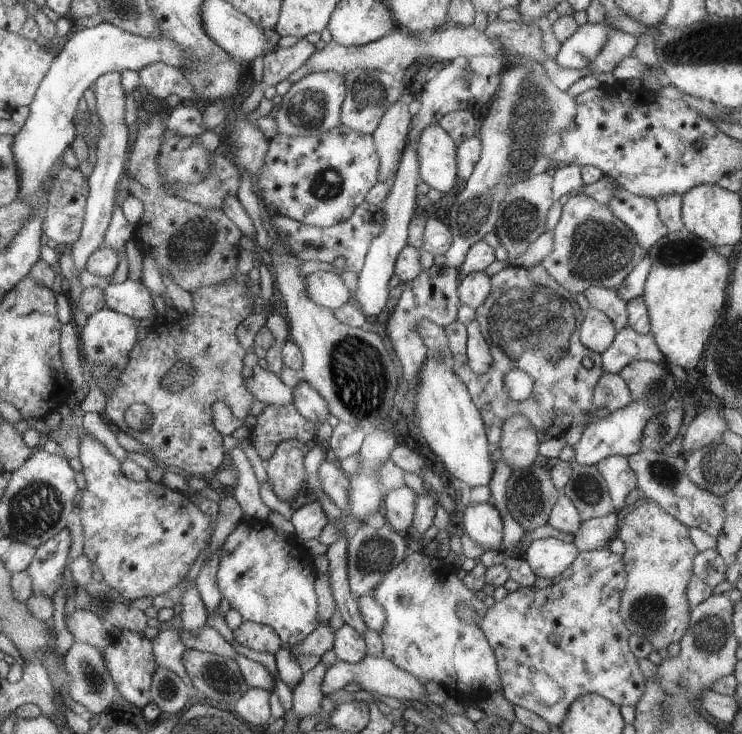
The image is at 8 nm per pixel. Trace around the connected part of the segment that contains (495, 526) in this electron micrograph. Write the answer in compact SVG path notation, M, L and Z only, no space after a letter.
M491 499L469 503L461 517L464 533L481 550L497 550L501 546L501 517Z

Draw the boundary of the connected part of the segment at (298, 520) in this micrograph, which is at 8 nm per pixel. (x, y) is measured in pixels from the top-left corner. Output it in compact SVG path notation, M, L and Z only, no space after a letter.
M317 501L304 504L293 511L290 521L294 528L294 536L298 540L316 539L321 534L321 529L329 524L323 508Z

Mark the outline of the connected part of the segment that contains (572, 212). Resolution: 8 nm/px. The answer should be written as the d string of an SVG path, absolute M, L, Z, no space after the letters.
M581 192L569 195L552 229L552 249L540 265L573 296L589 286L617 290L627 273L645 256L645 250L637 244L633 232L617 216L613 216L607 205L599 204Z

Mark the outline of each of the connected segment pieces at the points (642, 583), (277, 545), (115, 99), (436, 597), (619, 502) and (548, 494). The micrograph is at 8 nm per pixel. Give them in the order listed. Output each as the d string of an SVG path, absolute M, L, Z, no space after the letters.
M641 499L630 508L630 511L623 518L623 522L621 522L621 526L619 526L619 532L617 532L618 539L625 545L625 552L622 554L624 564L623 570L625 570L625 586L623 592L621 592L621 596L619 596L619 616L621 616L621 620L625 623L628 634L633 634L638 638L647 641L654 648L653 651L659 652L659 650L667 650L671 643L679 642L681 638L683 638L685 632L687 632L687 626L689 626L689 609L691 605L687 602L685 589L687 581L692 575L692 560L695 558L698 551L695 549L693 543L691 543L687 532L688 527L681 524L681 522L676 518L673 518L673 516L669 516L669 514L663 512L655 502Z
M241 520L224 538L218 562L216 583L221 598L225 598L230 608L239 612L243 621L270 626L279 637L281 648L290 651L291 646L301 644L303 638L307 638L307 634L311 634L319 626L314 591L316 573L312 566L312 557L290 538L277 534L265 523Z
M106 72L96 78L94 83L94 95L96 100L96 114L99 120L100 134L96 140L96 161L93 170L86 180L88 195L85 203L85 216L79 236L70 246L70 258L75 266L75 274L84 272L85 262L95 248L104 244L104 232L110 223L113 212L113 204L117 193L117 181L121 178L125 154L127 152L127 127L124 121L125 94L120 83L120 72Z
M422 551L406 553L403 560L387 571L376 584L371 596L385 613L385 620L379 630L379 640L383 646L383 658L390 660L397 668L415 676L419 684L436 682L449 695L454 695L462 704L476 704L488 694L500 690L499 670L489 642L478 623L465 622L459 616L462 603L467 602L480 618L487 608L477 600L464 584L459 572L448 559L423 554Z
M613 455L594 464L607 485L614 510L624 507L625 497L636 488L636 476L628 465L627 457Z
M529 465L512 470L506 481L506 509L525 532L548 523L559 493L549 476L548 470Z

